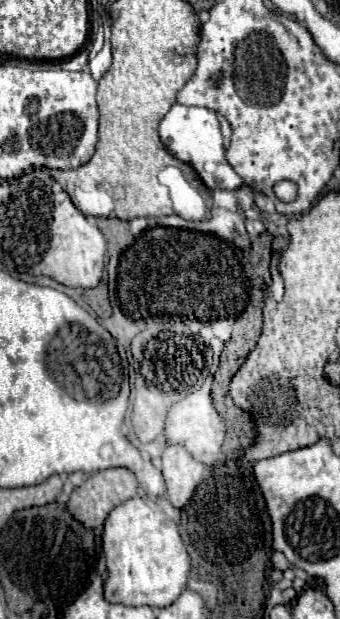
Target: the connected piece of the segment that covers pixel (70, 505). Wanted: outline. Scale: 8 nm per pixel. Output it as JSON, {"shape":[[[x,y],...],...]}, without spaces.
{"shape":[[[107,468],[103,472],[91,474],[81,486],[77,486],[71,492],[71,498],[67,502],[67,512],[71,512],[71,516],[75,516],[75,520],[79,520],[87,530],[95,530],[103,526],[105,518],[115,506],[137,496],[137,492],[139,492],[139,484],[127,468]]]}

